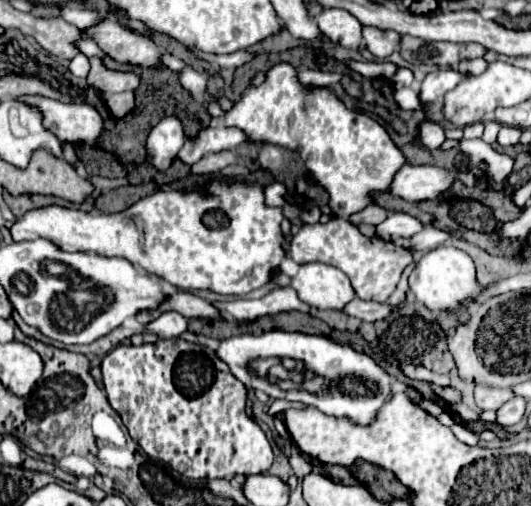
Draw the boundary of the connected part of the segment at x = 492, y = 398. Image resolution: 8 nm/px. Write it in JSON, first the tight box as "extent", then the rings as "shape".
{"extent":[476,387,514,411],"shape":[[[476,387],[476,405],[480,409],[494,409],[498,411],[506,401],[510,401],[514,397],[514,393],[510,389],[492,389],[492,387]]]}

